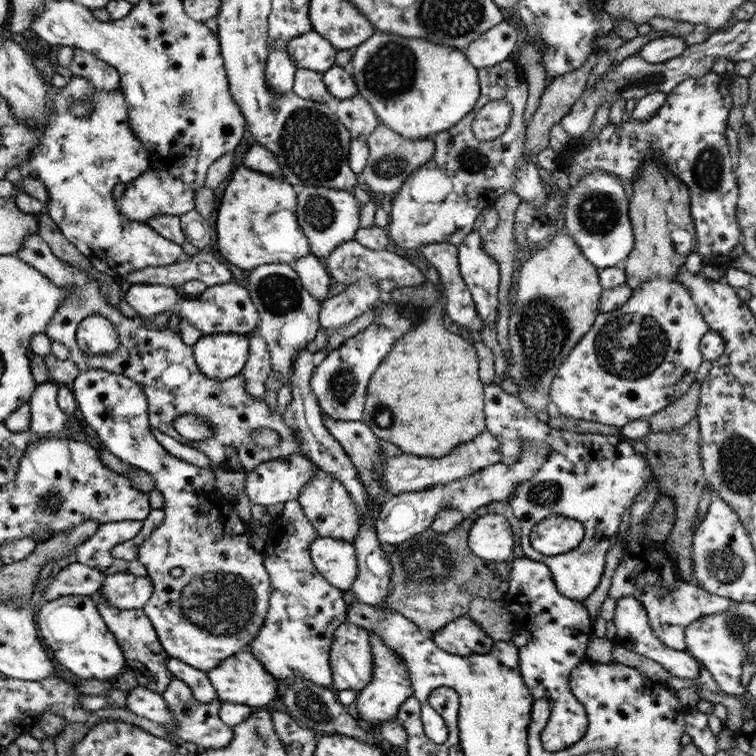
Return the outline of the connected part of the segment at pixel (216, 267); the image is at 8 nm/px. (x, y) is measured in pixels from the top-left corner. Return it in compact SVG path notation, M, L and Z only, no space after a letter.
M209 251L184 257L175 264L149 267L117 279L119 284L158 284L178 288L191 280L199 280L206 287L232 283L232 272Z

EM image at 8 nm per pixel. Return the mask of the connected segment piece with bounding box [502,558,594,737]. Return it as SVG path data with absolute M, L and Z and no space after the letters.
M531 558L512 560L509 587L503 596L503 605L512 613L516 631L530 634L524 646L519 647L519 665L525 685L531 695L540 700L551 699L554 708L566 708L572 714L582 716L582 737L587 732L588 721L584 705L580 704L569 687L571 670L580 663L590 660L586 649L588 641L594 637L591 618L583 602L562 596L554 584L547 564Z

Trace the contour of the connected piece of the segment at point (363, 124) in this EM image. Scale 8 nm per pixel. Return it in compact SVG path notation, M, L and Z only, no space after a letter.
M360 95L335 103L333 109L338 115L340 122L356 138L365 138L380 123L379 117L376 116L370 103Z

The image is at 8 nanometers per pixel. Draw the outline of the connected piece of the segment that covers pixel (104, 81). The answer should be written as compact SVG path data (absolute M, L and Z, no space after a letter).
M73 49L73 52L70 69L74 76L91 81L99 91L113 91L119 88L120 74L113 66L96 58L90 51Z

